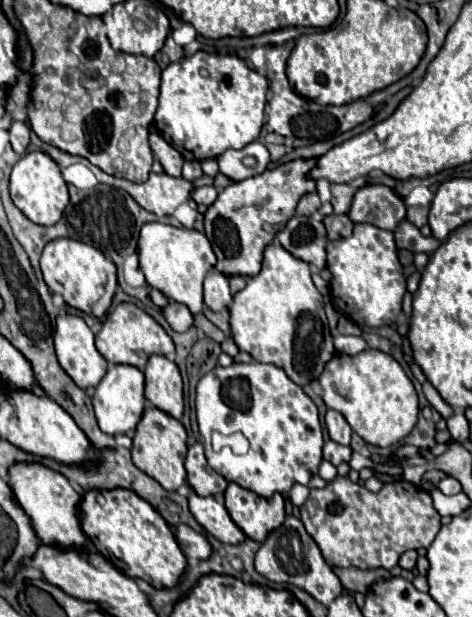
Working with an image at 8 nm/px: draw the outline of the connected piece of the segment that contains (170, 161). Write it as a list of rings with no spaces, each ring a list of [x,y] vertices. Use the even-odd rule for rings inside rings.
[[[152,132],[152,134],[150,134],[150,148],[152,148],[152,152],[158,156],[158,160],[162,162],[164,172],[166,172],[168,176],[180,176],[184,158],[182,158],[180,152],[174,150],[158,132]]]

